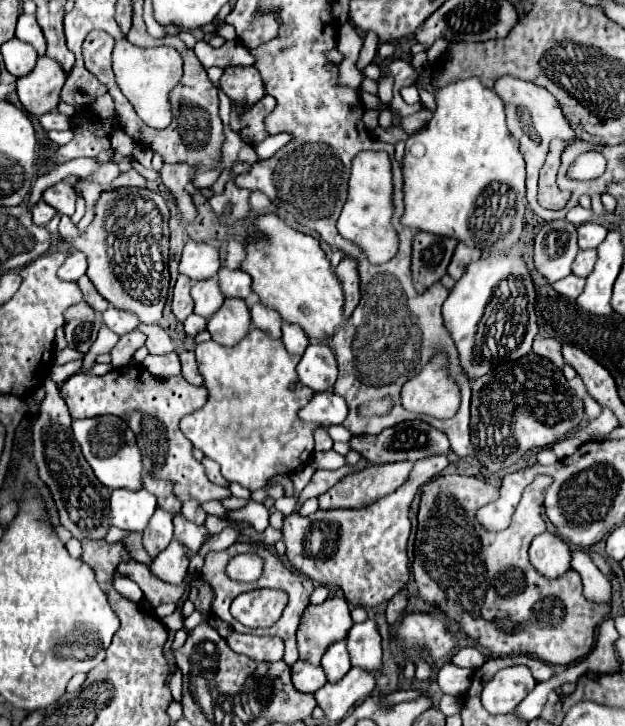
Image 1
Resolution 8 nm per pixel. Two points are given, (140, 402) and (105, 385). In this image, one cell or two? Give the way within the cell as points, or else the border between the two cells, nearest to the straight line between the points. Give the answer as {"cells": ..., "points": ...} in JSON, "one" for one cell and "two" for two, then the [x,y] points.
{"cells":"one","points":[[125,388]]}

